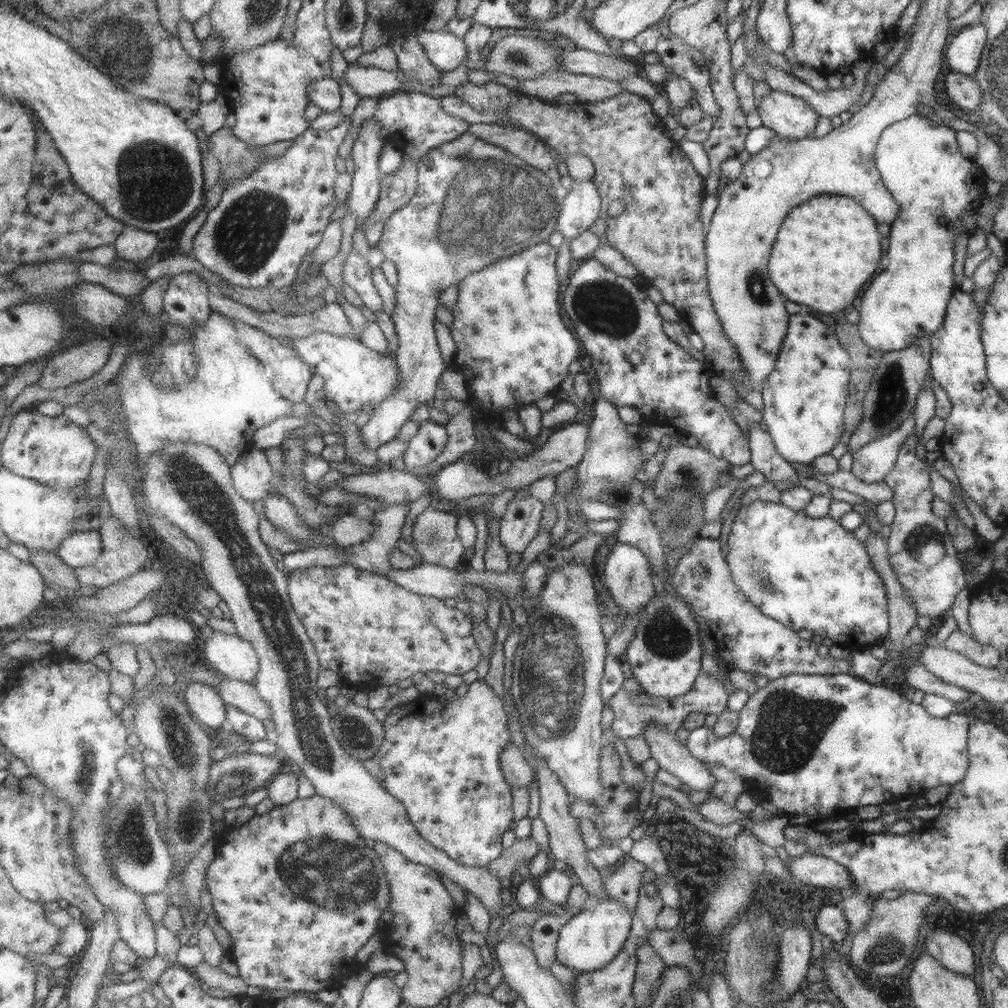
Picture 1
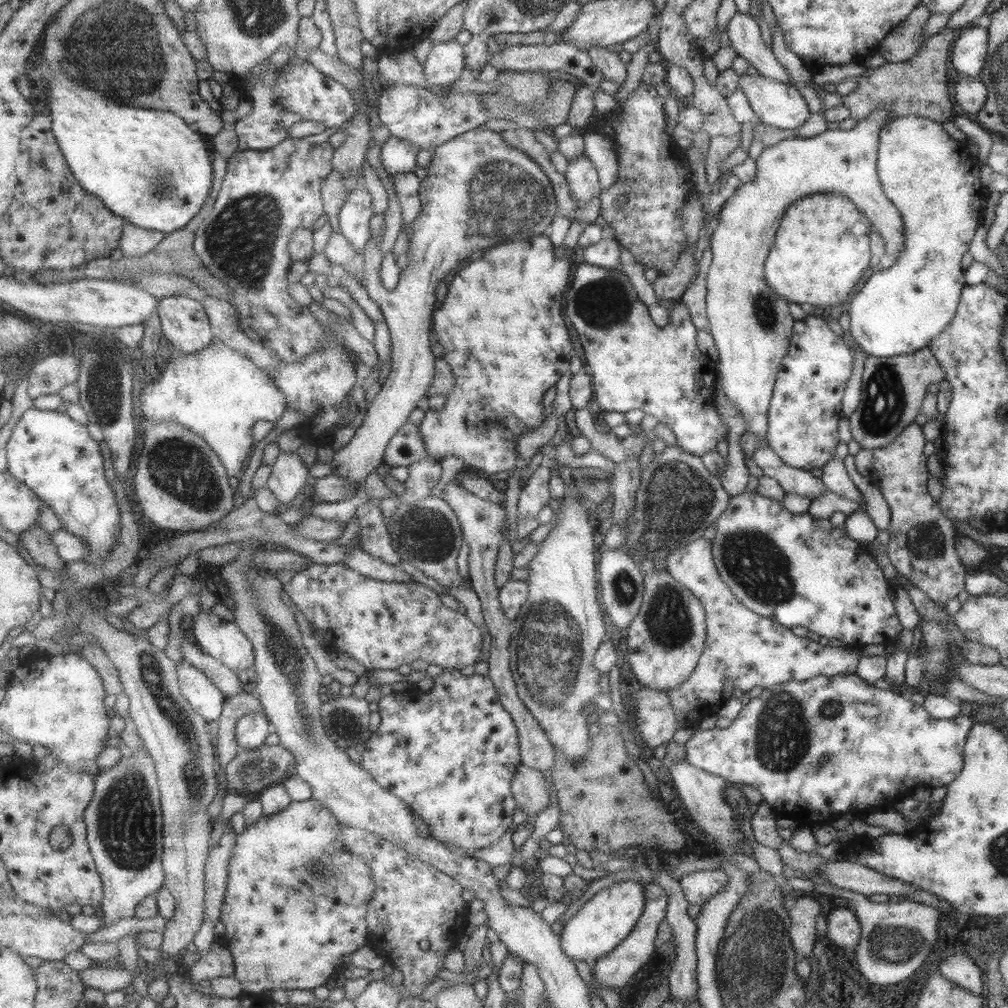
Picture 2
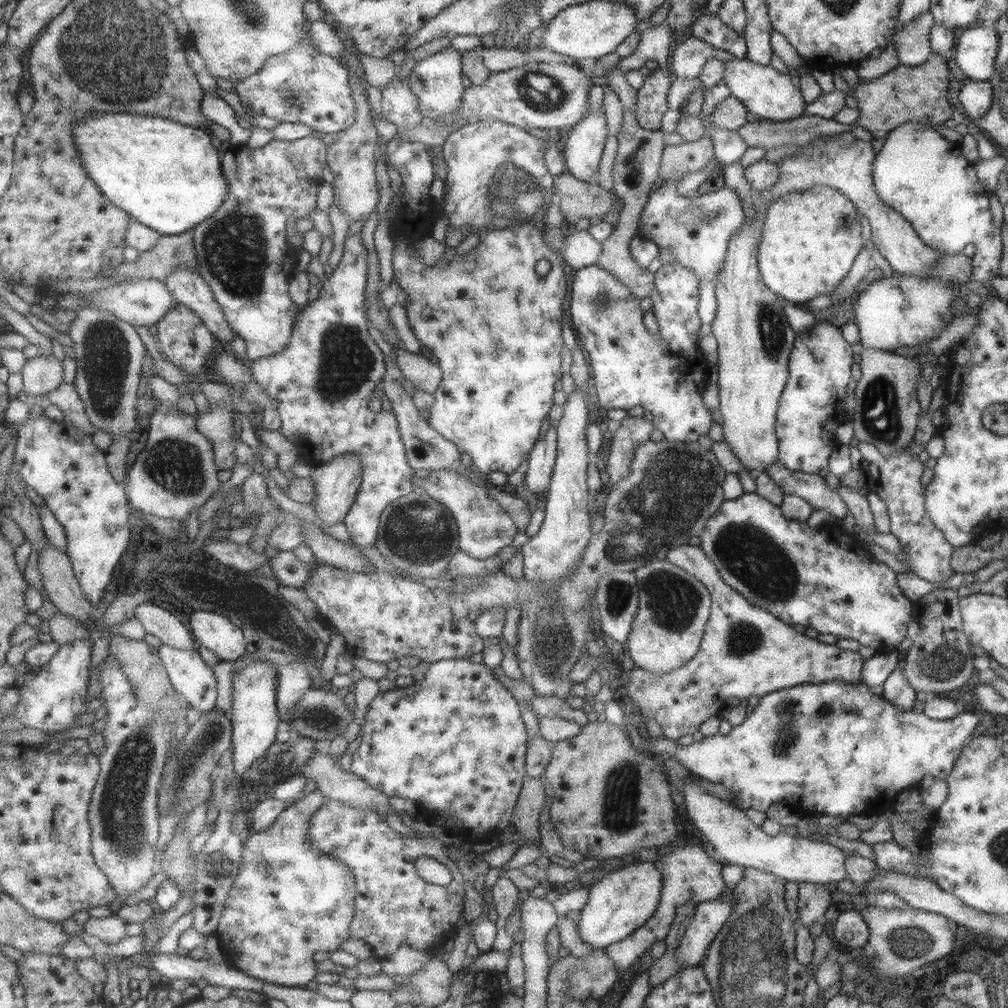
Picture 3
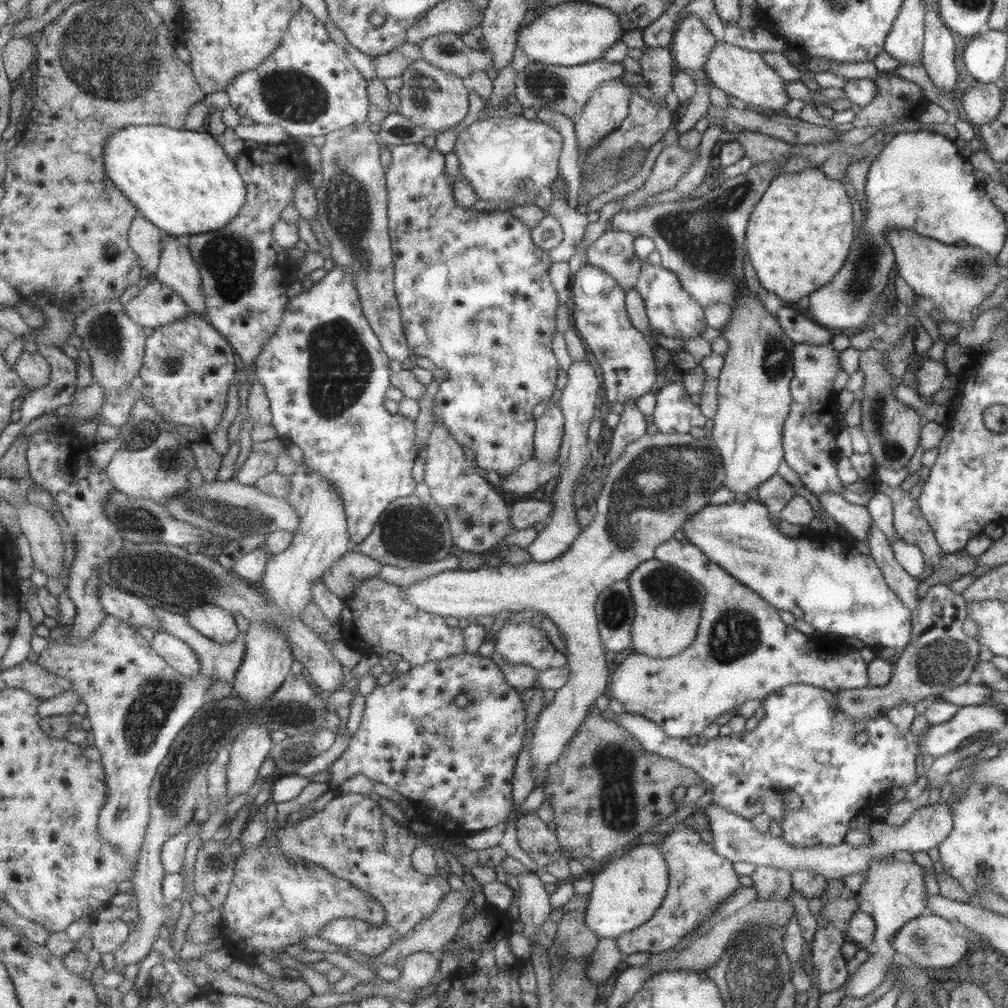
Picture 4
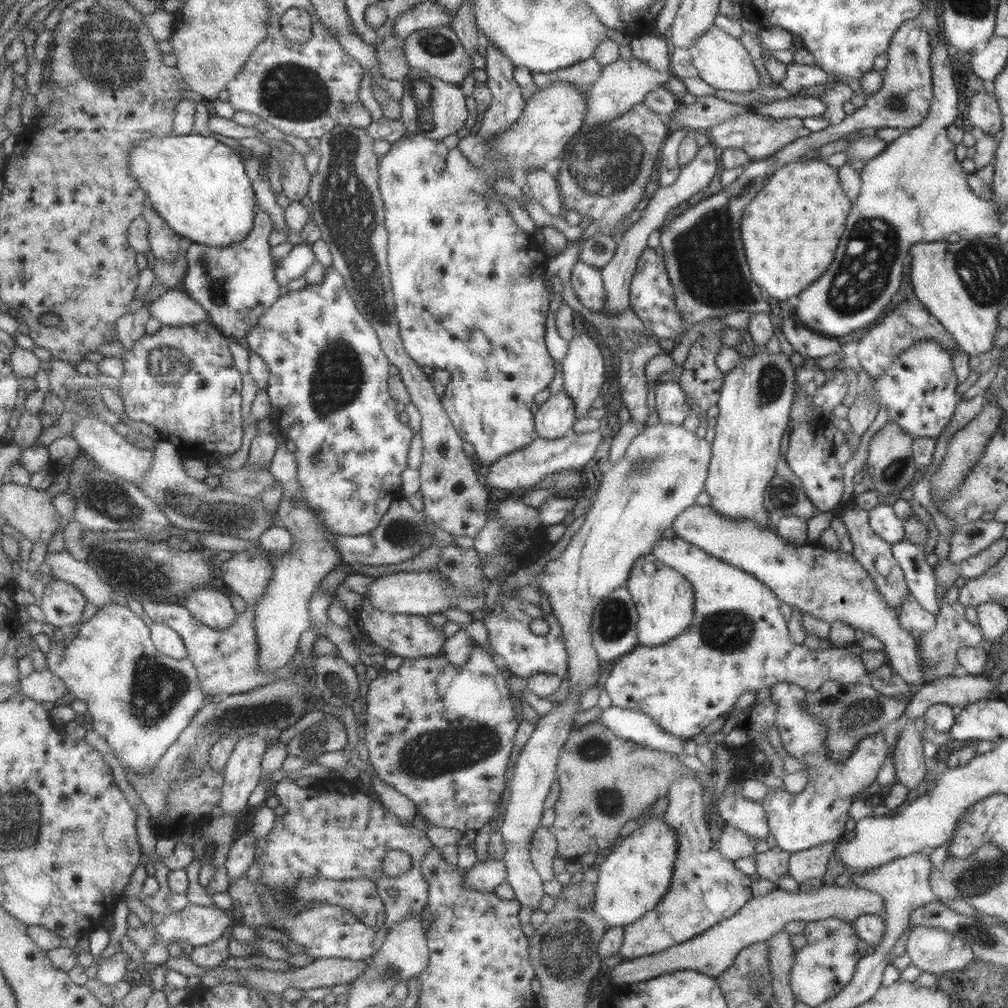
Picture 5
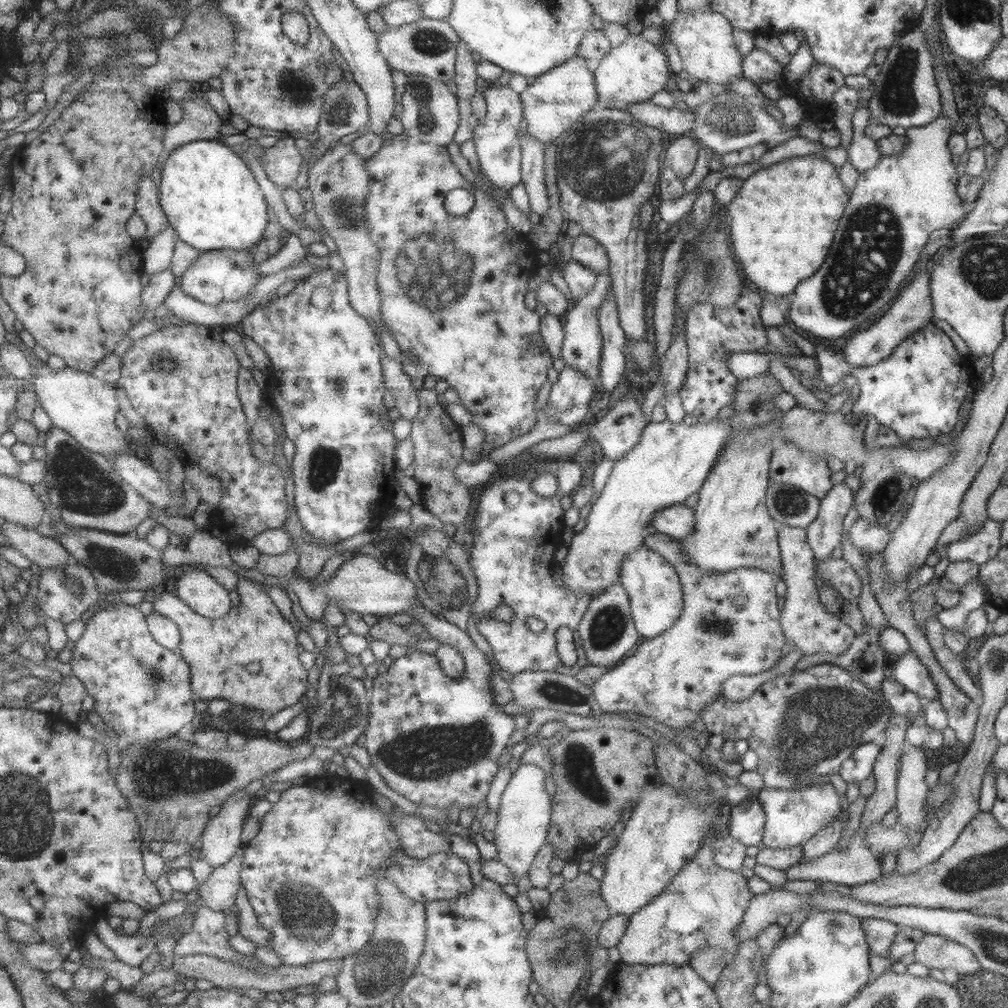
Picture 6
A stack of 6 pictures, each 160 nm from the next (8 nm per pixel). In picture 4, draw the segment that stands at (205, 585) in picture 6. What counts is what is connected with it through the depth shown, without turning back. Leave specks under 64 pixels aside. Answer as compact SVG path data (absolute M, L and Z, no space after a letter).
M213 604L195 607L195 610L189 613L189 620L191 620L191 626L201 634L216 640L219 644L235 642L242 636L237 628L235 616Z

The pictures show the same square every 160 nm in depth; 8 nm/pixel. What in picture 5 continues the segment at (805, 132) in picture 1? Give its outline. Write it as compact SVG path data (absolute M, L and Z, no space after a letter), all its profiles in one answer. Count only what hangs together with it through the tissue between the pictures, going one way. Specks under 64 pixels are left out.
M712 26L705 34L698 36L687 50L698 77L716 90L745 93L762 86L756 66L739 39L715 26Z

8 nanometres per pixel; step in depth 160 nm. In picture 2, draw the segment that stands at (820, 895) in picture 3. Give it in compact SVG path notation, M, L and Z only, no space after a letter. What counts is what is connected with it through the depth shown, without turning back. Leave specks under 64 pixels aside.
M799 897L793 908L788 910L790 925L788 937L798 959L809 957L813 943L818 936L815 932L815 916L819 914L819 903L811 897Z

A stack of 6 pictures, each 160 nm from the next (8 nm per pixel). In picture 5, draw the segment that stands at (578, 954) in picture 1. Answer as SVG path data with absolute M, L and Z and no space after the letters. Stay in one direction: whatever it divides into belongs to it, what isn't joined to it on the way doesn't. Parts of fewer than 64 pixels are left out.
M639 819L641 824L627 837L619 839L613 848L603 854L598 865L593 911L606 928L627 926L659 905L661 897L670 888L674 860L677 857L675 833L662 821Z

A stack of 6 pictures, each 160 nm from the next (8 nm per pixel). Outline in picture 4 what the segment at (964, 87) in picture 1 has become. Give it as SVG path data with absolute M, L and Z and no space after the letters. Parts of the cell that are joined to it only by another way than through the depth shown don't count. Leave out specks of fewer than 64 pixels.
M977 83L962 94L960 101L967 121L981 126L995 120L1002 107L1002 93L997 83Z

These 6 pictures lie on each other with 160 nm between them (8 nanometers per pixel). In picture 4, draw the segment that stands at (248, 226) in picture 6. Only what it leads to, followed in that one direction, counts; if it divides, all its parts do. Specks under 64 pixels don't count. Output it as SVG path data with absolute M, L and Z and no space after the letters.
M133 125L112 135L104 150L107 176L165 233L192 236L211 232L238 217L248 195L247 183L234 159L208 130Z

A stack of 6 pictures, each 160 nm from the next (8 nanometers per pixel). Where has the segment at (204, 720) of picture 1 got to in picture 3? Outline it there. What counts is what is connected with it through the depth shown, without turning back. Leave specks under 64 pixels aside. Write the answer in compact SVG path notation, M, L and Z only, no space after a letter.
M168 644L158 648L176 691L201 714L213 712L219 701L218 678L213 667L193 650L179 650Z

